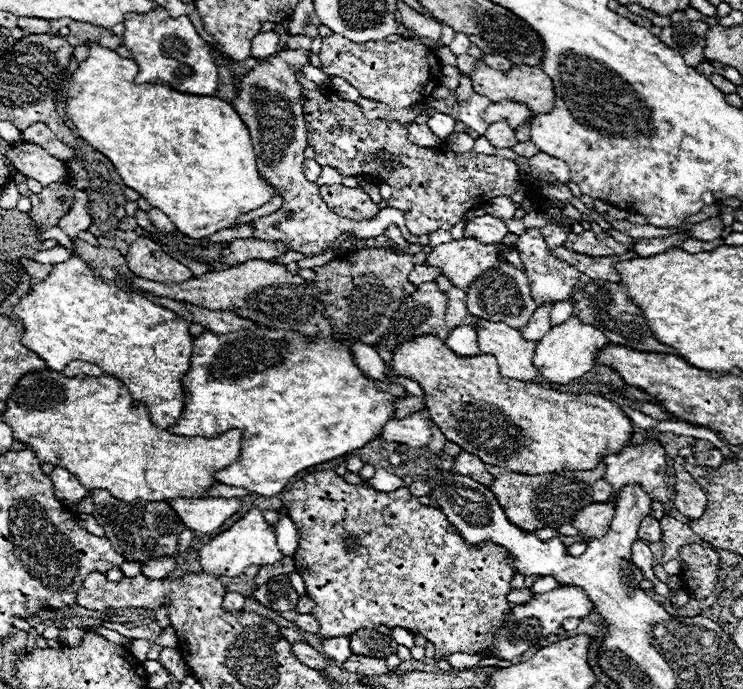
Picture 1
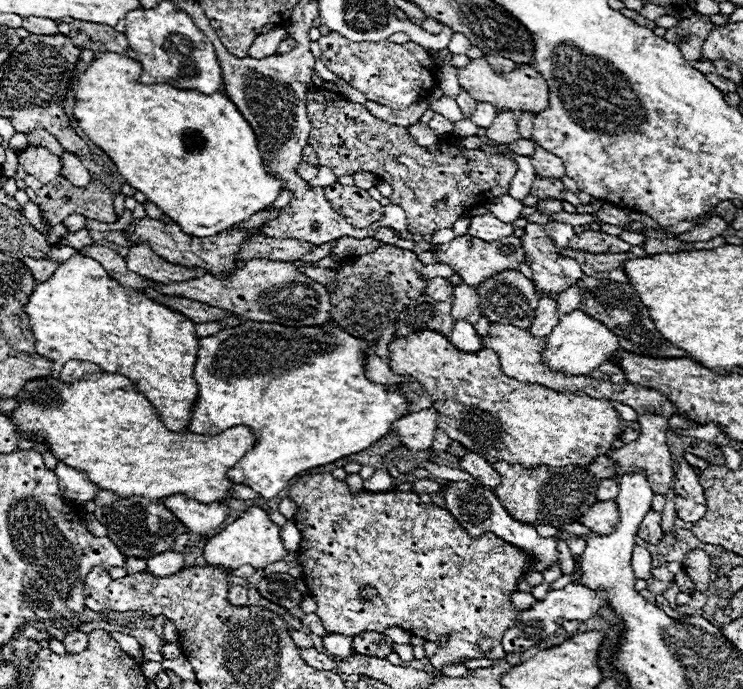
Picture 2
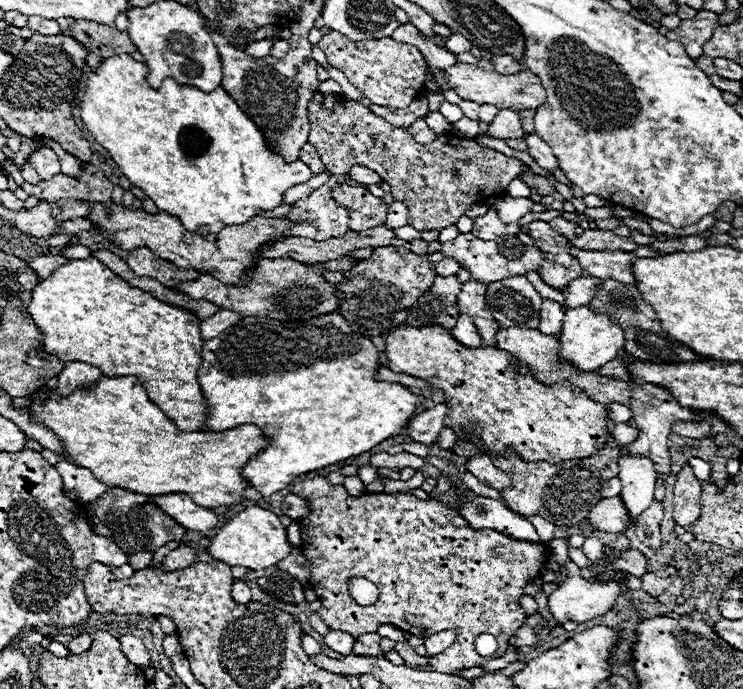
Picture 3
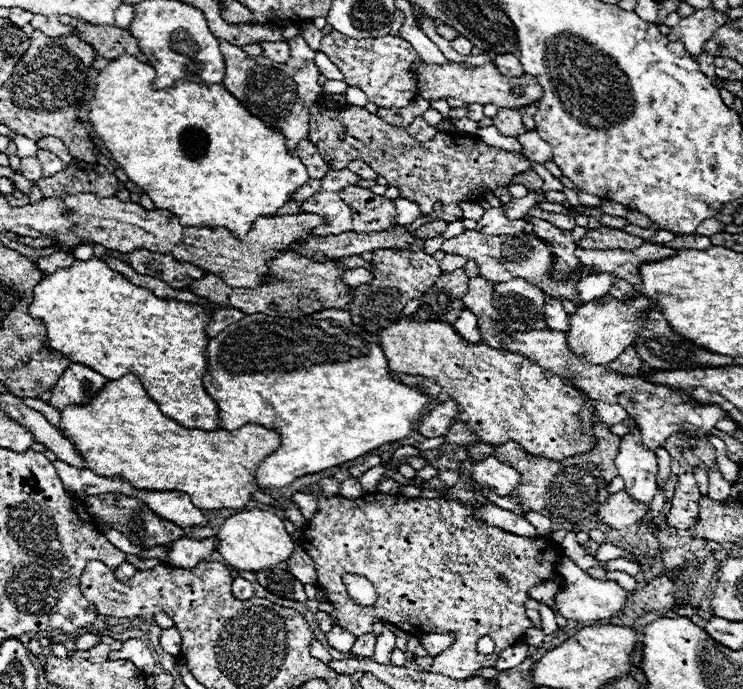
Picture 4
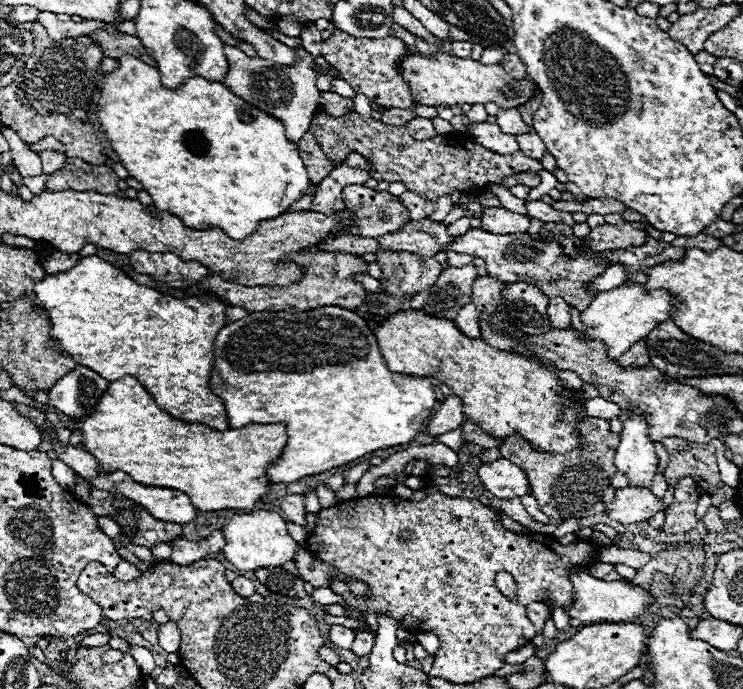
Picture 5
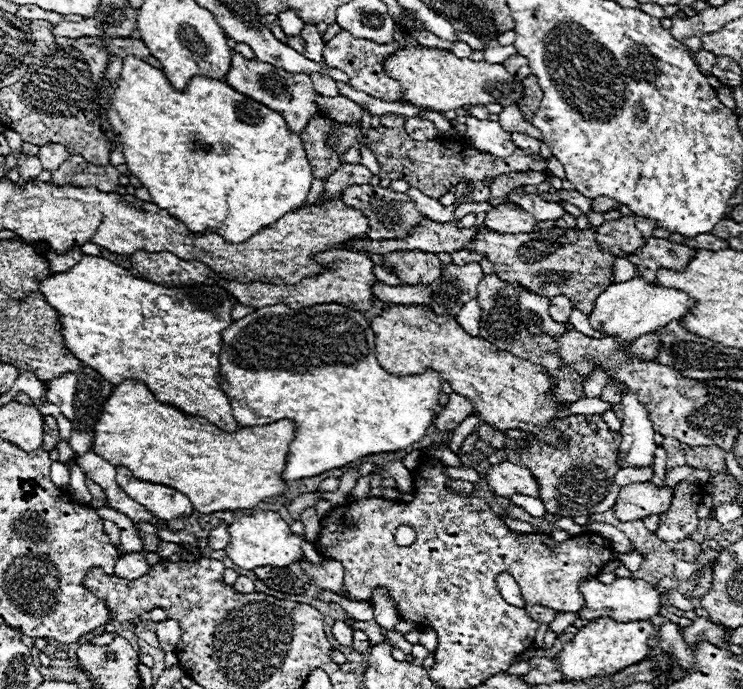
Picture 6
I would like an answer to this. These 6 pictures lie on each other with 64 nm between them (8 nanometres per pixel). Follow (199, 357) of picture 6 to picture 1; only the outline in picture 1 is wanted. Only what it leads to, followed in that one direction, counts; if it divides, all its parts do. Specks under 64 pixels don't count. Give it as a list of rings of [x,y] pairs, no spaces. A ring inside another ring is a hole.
[[[72,256],[70,260],[66,260],[66,262],[62,262],[62,264],[56,264],[54,270],[48,274],[48,278],[46,278],[44,282],[32,286],[32,290],[20,300],[20,304],[12,308],[12,316],[18,318],[18,320],[22,322],[22,326],[24,326],[24,334],[22,334],[22,340],[20,340],[20,342],[22,342],[26,348],[30,348],[32,352],[36,352],[36,354],[46,362],[48,368],[52,368],[52,370],[56,370],[56,372],[62,372],[62,370],[66,368],[66,364],[72,362],[72,360],[84,360],[84,362],[96,364],[96,366],[102,368],[104,374],[110,374],[110,376],[114,376],[114,378],[124,380],[124,386],[130,390],[132,400],[134,400],[134,402],[142,402],[142,404],[148,408],[150,420],[152,420],[158,428],[164,428],[164,430],[166,430],[170,424],[174,424],[174,422],[180,418],[182,408],[184,408],[184,394],[182,394],[182,386],[180,386],[180,376],[182,376],[184,372],[188,372],[188,368],[190,368],[190,356],[192,356],[192,336],[188,334],[188,324],[190,324],[190,322],[184,322],[184,318],[172,314],[170,310],[164,310],[164,308],[152,304],[148,298],[144,298],[144,296],[140,296],[140,294],[126,294],[126,292],[120,290],[116,284],[106,284],[106,282],[98,280],[98,278],[90,272],[90,268],[84,264],[84,260],[80,260],[80,258],[76,258],[76,256]]]

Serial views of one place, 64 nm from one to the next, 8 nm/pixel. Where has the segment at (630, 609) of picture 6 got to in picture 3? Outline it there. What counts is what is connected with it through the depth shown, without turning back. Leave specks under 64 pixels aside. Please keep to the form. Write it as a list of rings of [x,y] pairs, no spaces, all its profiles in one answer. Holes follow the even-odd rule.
[[[568,562],[566,568],[566,582],[548,596],[548,610],[556,624],[566,620],[576,620],[582,624],[606,614],[614,606],[616,598],[620,596],[620,586],[616,582],[584,580],[574,562]]]

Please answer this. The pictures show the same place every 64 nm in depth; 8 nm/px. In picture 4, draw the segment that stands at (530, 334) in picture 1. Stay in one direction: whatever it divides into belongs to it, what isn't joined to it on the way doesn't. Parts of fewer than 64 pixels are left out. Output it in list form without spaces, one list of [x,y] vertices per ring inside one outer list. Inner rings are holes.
[[[546,298],[544,302],[544,320],[550,330],[568,330],[568,314],[558,298]]]

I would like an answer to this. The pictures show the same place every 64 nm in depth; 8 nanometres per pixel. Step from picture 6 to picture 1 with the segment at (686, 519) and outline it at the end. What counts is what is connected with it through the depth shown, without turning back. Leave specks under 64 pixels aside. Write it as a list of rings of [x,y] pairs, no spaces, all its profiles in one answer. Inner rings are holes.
[[[674,458],[674,488],[676,488],[676,508],[680,514],[684,514],[688,520],[696,520],[704,514],[706,510],[706,494],[700,488],[700,484],[696,484],[692,480],[692,476],[682,468],[680,464],[682,458]]]

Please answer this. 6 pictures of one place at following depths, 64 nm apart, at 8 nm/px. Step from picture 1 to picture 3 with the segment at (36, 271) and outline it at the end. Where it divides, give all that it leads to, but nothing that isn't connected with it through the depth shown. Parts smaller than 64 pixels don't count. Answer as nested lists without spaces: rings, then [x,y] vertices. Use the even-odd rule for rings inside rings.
[[[38,256],[38,258],[28,260],[28,266],[38,274],[40,280],[48,278],[62,264],[68,264],[68,258],[64,258],[64,256]]]

